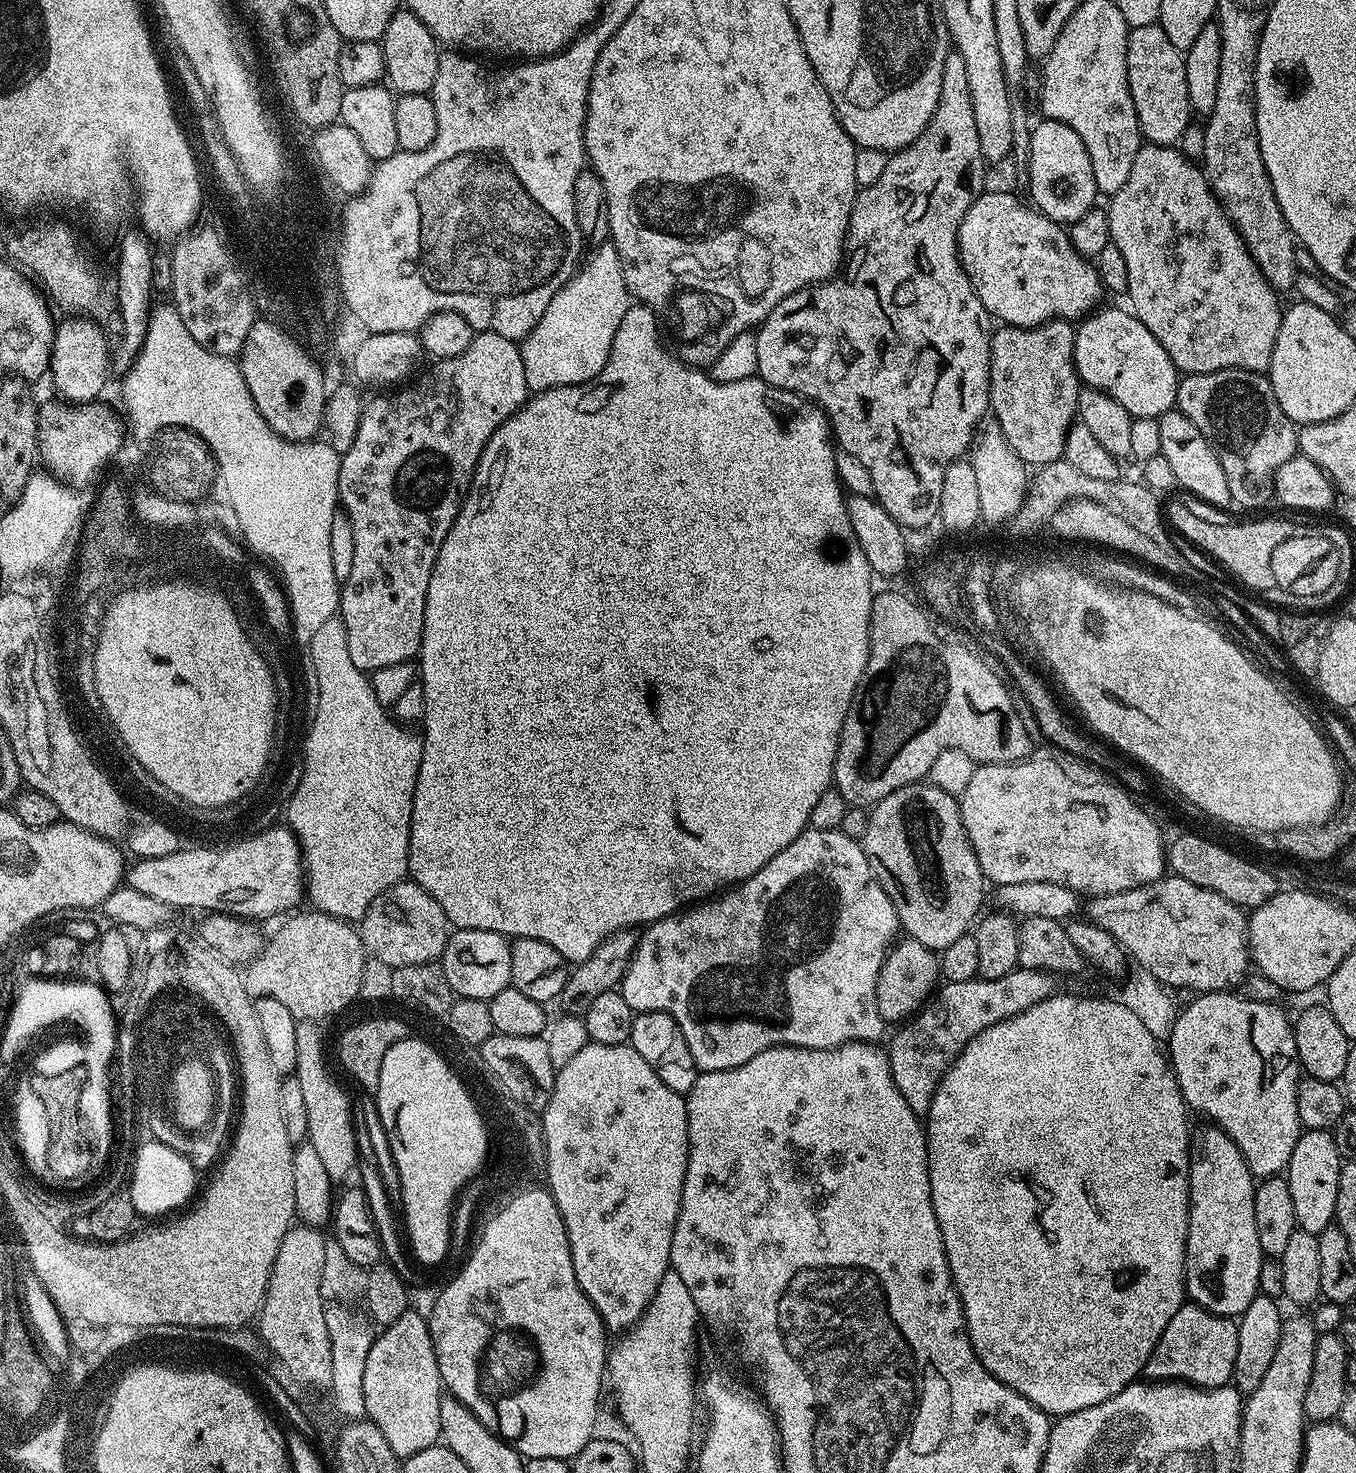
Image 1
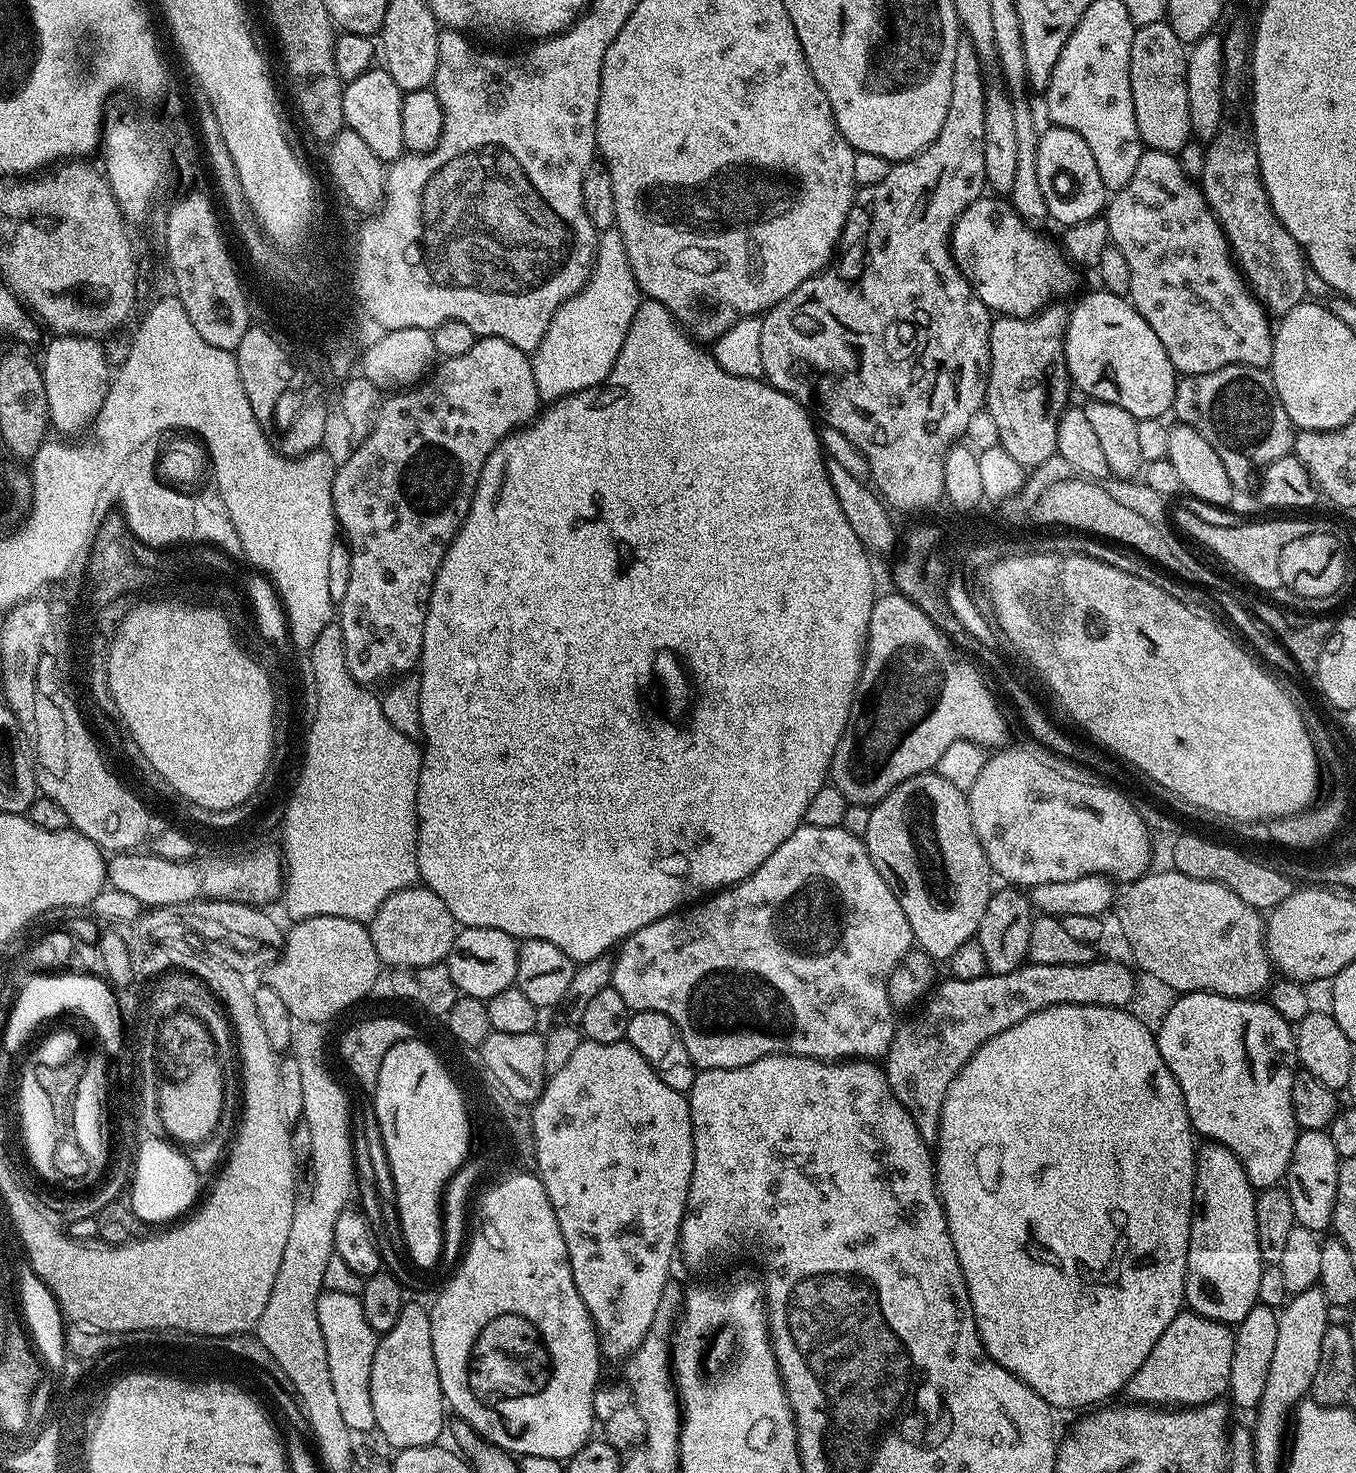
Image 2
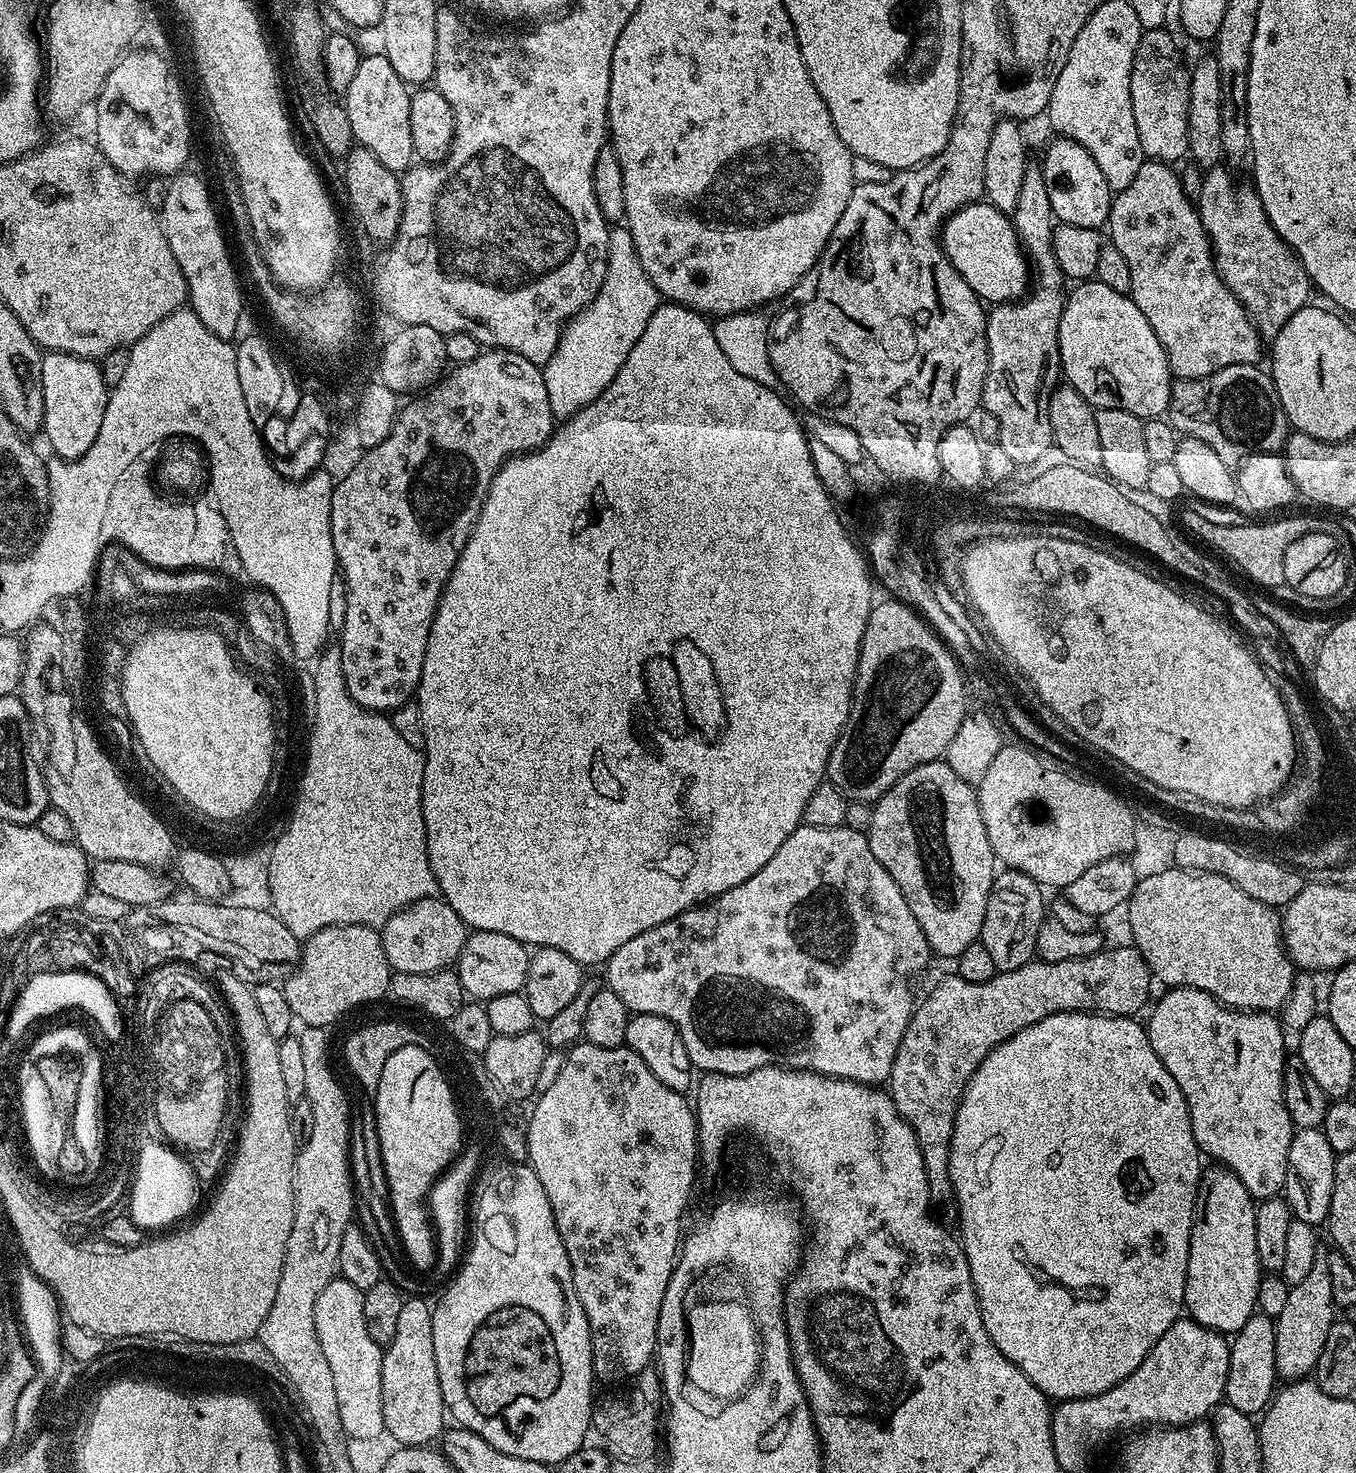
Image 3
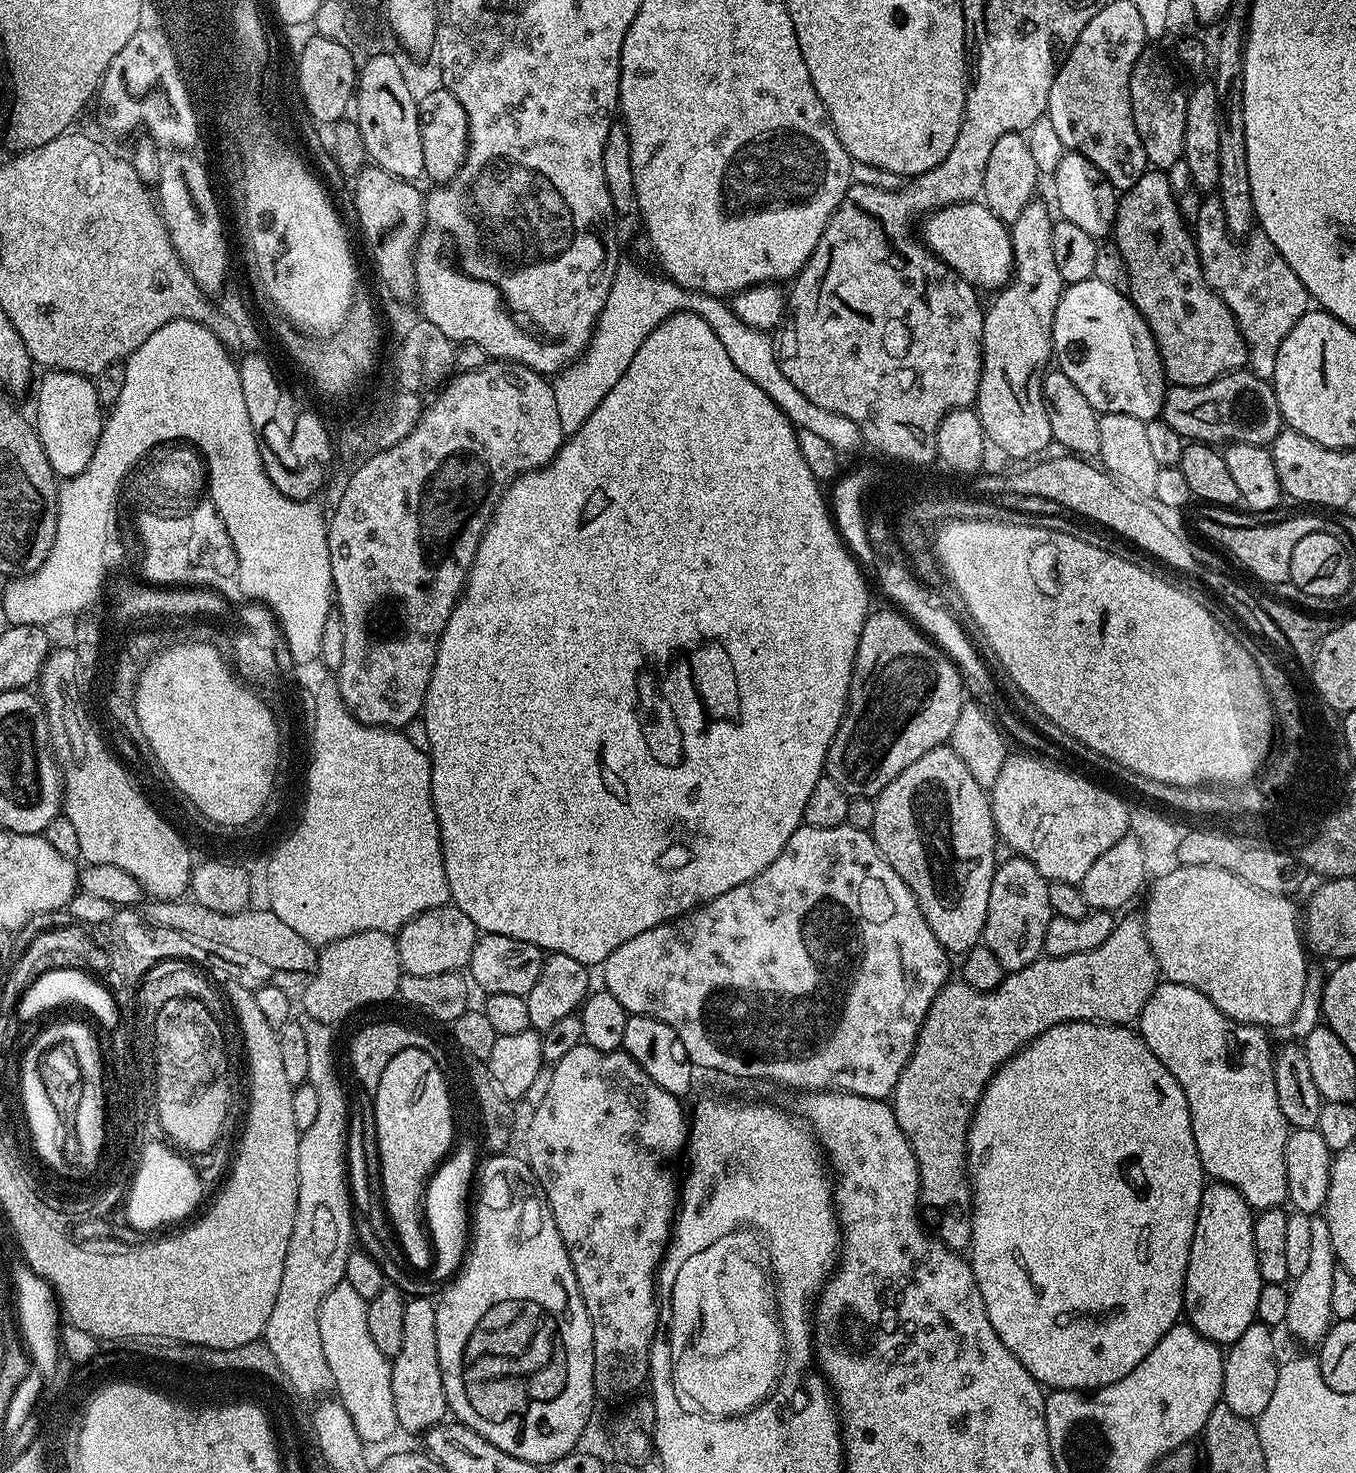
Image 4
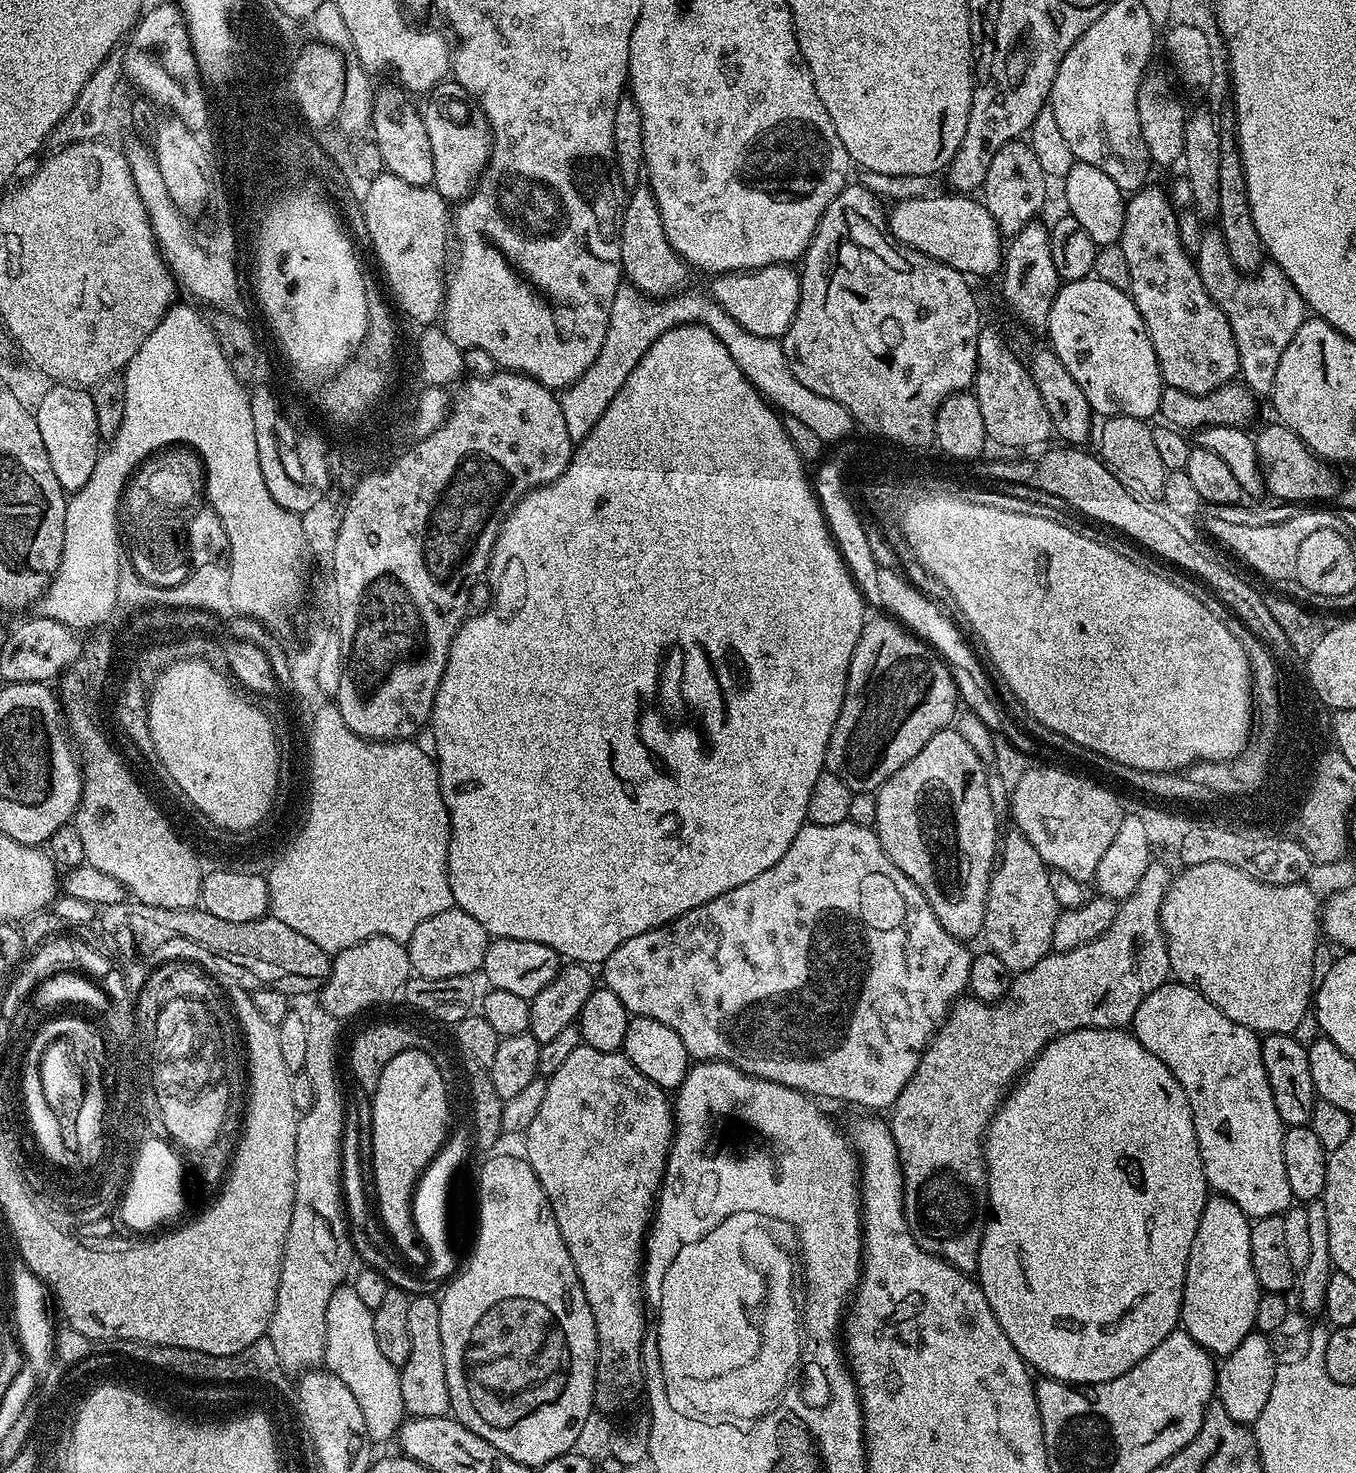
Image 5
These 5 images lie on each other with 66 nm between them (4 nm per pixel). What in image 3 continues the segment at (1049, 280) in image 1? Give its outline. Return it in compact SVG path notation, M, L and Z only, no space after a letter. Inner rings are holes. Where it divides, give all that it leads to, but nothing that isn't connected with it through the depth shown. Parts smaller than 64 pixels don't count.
M977 202L959 208L944 221L942 247L948 261L962 278L989 305L1015 302L1030 288L1030 265L1016 236L1009 213L1000 212L992 204Z

